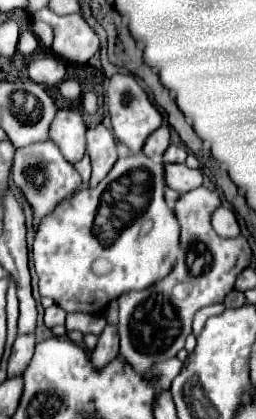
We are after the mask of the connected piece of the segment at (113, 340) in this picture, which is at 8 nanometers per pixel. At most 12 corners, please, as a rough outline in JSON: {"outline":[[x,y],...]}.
{"outline":[[107,324],[99,336],[91,362],[103,368],[119,354],[117,326]]}

